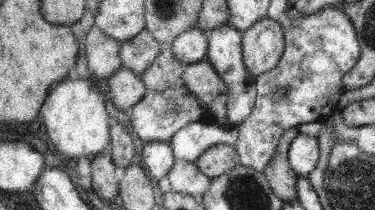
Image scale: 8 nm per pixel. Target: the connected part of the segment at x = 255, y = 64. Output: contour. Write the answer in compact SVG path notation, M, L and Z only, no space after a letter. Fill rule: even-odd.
M267 17L242 33L242 56L244 67L256 77L270 71L279 63L286 41L278 23Z

